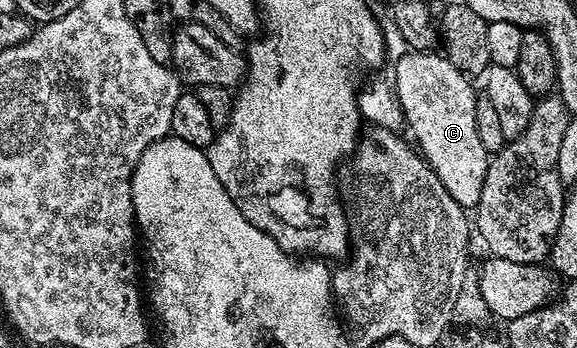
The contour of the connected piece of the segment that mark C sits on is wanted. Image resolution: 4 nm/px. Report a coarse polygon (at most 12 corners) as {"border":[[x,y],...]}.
{"border":[[406,52],[392,85],[417,147],[463,208],[491,155],[469,77]]}

